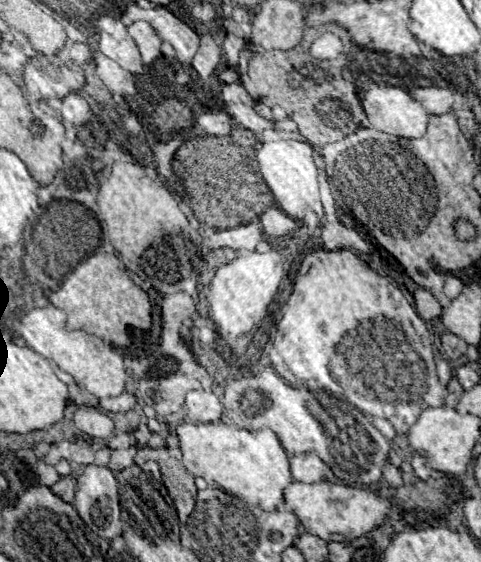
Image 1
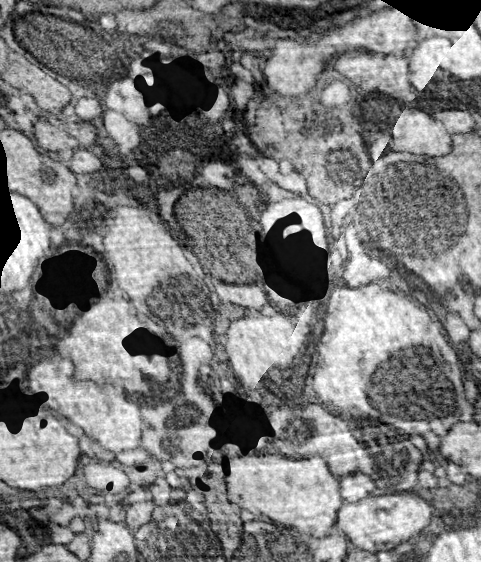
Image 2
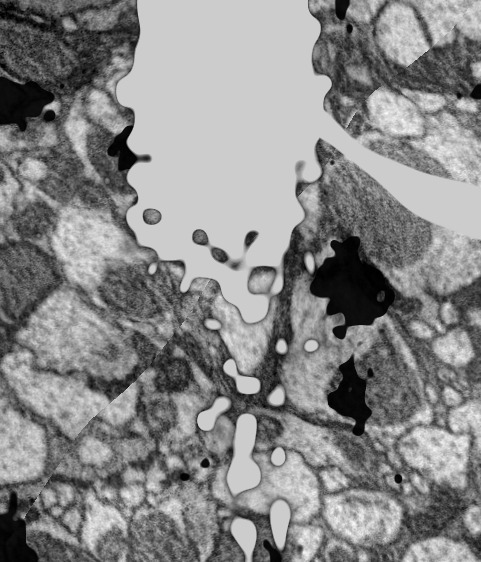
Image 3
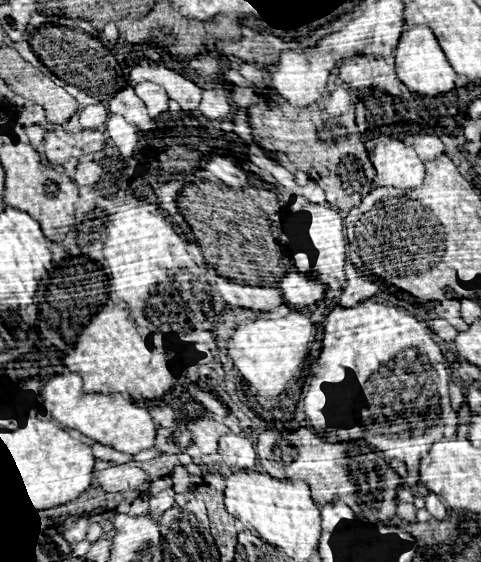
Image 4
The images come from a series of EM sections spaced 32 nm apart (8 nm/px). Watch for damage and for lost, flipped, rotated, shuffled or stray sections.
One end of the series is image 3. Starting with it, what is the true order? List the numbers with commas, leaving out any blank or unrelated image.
3, 4, 2, 1

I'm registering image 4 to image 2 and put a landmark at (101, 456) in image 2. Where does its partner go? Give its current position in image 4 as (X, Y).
(116, 460)

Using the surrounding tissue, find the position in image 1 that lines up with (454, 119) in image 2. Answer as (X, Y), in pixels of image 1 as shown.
(433, 98)

